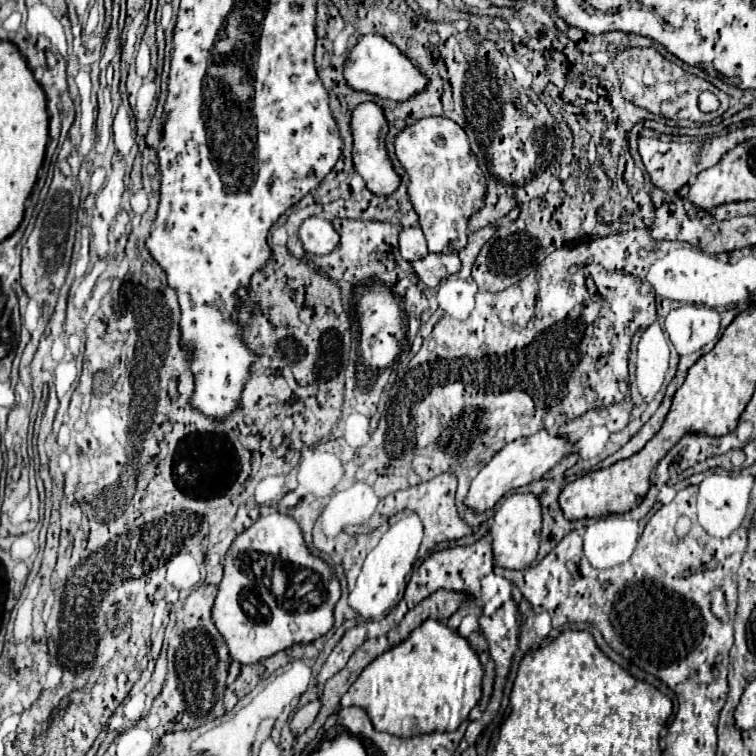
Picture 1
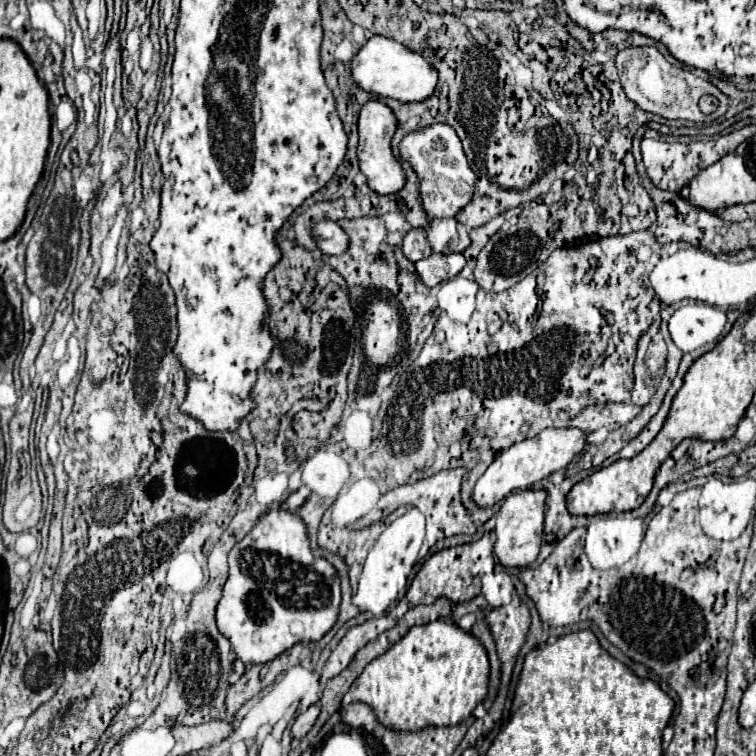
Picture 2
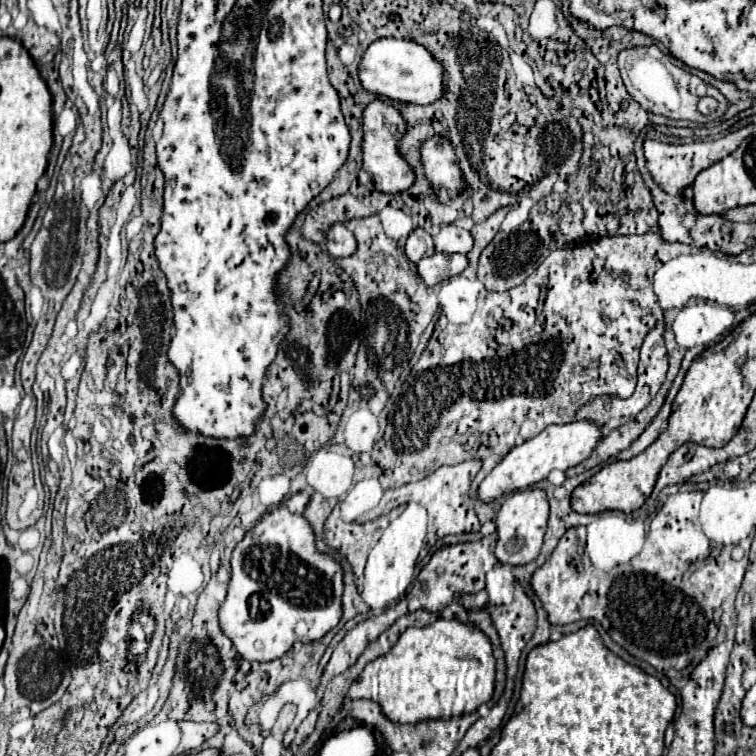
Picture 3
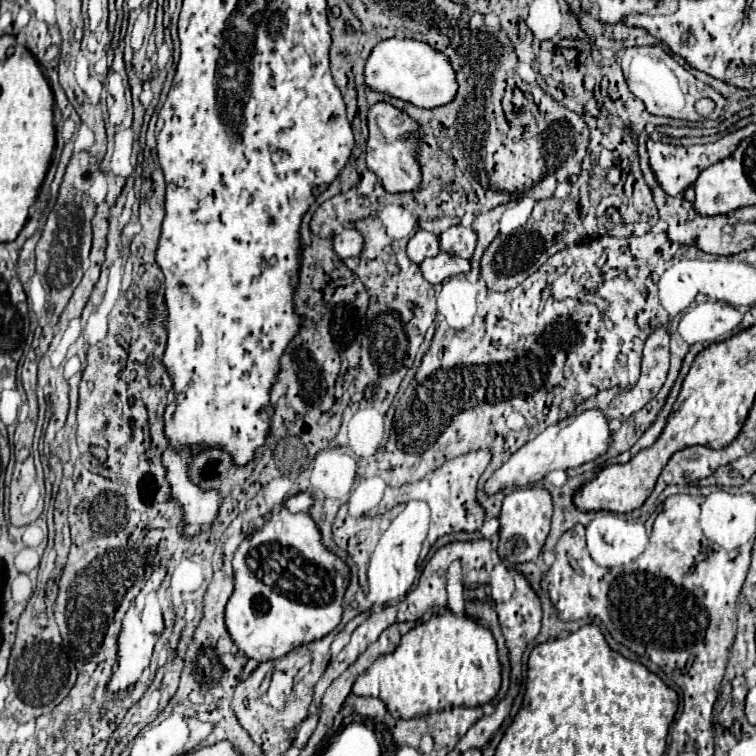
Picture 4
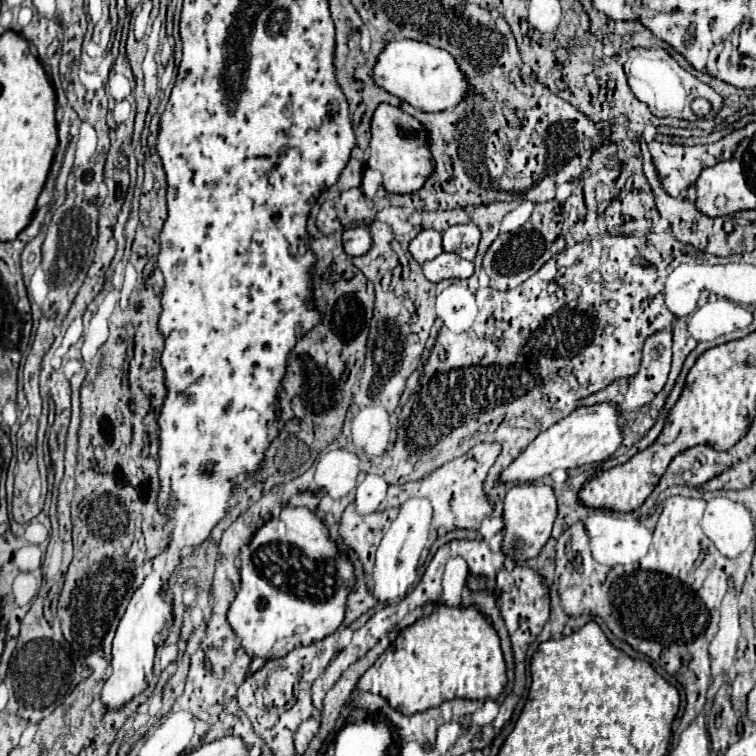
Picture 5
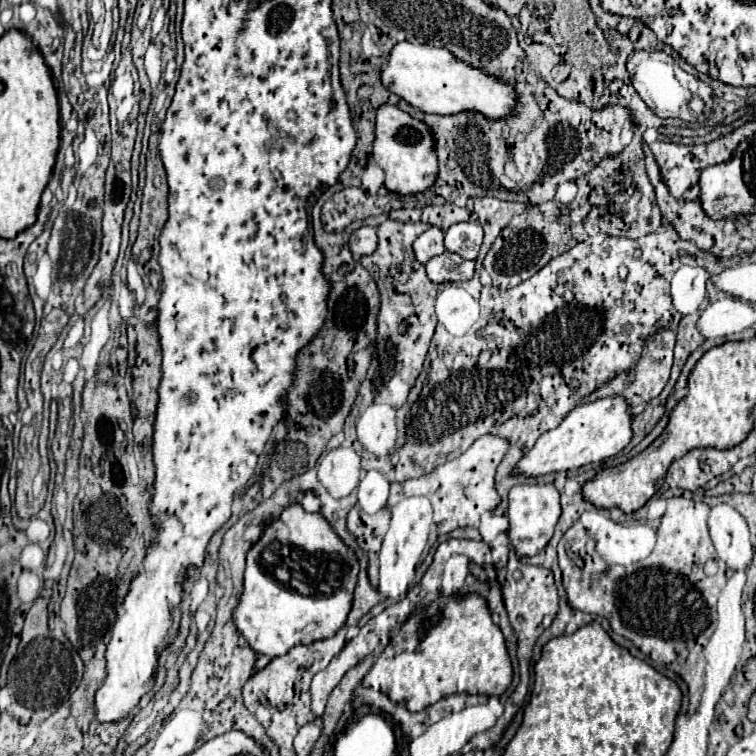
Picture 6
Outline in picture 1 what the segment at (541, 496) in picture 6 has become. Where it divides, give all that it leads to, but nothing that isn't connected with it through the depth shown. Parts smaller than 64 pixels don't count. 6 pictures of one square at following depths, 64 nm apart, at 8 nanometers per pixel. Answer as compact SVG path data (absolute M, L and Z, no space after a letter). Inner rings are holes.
M532 494L506 496L502 504L498 506L494 514L494 522L490 526L496 566L510 568L510 570L528 568L536 560L536 554L538 554L540 524L542 524L542 512L540 512L540 500L536 500L536 496Z

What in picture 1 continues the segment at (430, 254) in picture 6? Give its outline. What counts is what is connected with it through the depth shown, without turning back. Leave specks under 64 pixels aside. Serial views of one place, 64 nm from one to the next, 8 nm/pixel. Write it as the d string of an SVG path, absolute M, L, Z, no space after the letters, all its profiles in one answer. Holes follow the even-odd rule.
M404 228L398 238L400 238L400 254L404 260L414 262L422 260L428 254L428 248L424 244L424 234L420 232L420 228Z

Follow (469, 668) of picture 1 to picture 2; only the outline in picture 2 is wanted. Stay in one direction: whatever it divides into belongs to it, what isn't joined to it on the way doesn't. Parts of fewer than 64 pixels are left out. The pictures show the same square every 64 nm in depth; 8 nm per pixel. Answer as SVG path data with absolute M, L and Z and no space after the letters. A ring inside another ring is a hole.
M436 620L422 626L414 626L388 652L372 660L344 695L342 706L352 702L364 702L374 710L376 720L382 726L396 732L416 732L428 726L456 726L464 722L472 714L472 710L486 698L488 674L488 656L484 648L480 648L480 644L472 640L472 634L460 630L454 622Z

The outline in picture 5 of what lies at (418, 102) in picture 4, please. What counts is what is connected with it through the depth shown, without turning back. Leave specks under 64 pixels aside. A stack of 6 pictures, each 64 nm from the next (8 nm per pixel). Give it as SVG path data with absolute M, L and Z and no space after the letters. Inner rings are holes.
M416 40L388 42L372 68L372 78L376 86L424 112L454 108L468 94L468 82L464 80L464 74L460 72L456 60L452 60L452 56L442 48L434 48L426 42Z

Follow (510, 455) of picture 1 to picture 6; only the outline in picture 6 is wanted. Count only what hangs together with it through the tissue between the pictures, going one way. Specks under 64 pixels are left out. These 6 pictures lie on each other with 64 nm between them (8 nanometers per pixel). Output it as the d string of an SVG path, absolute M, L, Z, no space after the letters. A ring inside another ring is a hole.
M610 396L592 404L576 406L554 430L544 432L534 448L516 464L512 476L538 478L560 470L578 470L592 462L602 462L618 454L632 438L632 416L628 414L628 402L622 396Z

